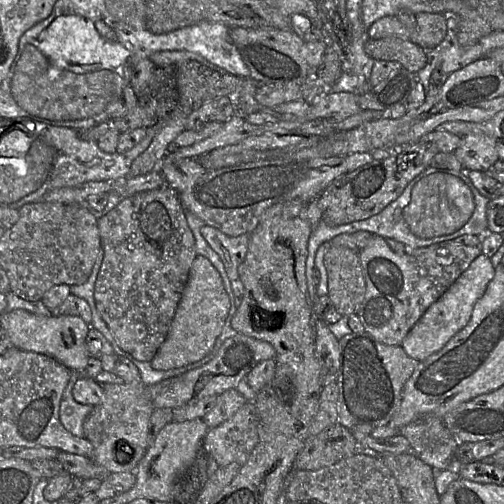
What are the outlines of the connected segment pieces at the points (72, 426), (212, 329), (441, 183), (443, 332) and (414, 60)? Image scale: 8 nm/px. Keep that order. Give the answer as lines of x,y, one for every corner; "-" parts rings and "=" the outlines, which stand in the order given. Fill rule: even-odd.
71,372
68,384
62,394
59,411
59,419
63,427
79,438
84,438
83,423
94,408
93,405
80,404
73,398
73,387
82,375
85,374
83,372
=
197,255
176,308
167,336
150,361
155,370
180,368
197,362
212,349
230,310
230,298
218,270
204,256
=
428,167
407,185
403,193
396,200
387,205
380,213
371,216
368,219
339,226
329,226
320,220
317,227
313,230
308,242
308,258
306,259
307,286
308,280
314,280
314,268
316,264
320,273
317,294
319,297
328,295
328,276
324,264
324,256
330,247
330,243
327,241
330,241
339,234
353,234
357,231
368,231
373,235
379,235
383,238
391,238
399,241
403,243
406,248
427,247
468,234
483,237
488,233
486,211
490,199
486,198
478,191
466,175
466,171
469,170
463,168
461,171
456,171
447,168
=
481,253
409,331
401,344
407,355
423,361
441,350
454,335
468,324
475,304
484,295
494,276
495,267
492,265
491,259
=
399,37
368,39
365,52
375,60
397,61
404,69
417,74
426,65
426,50
414,42

